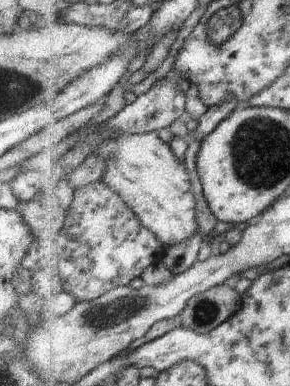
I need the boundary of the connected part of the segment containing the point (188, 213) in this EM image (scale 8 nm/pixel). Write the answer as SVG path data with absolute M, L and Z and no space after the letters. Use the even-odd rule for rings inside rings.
M158 133L118 137L101 146L99 152L110 156L103 180L126 201L139 216L146 228L150 229L164 244L176 246L196 234L196 202L184 161L179 160L169 144Z

